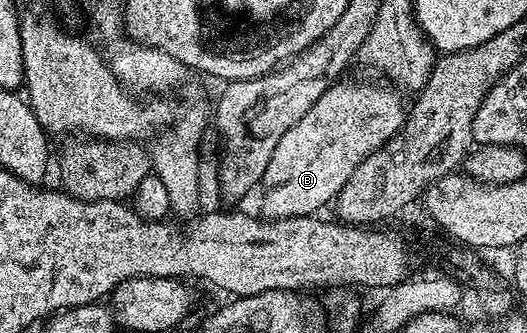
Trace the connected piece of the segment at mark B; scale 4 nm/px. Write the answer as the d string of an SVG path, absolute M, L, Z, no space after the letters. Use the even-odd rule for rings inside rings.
M338 80L311 104L307 116L295 124L295 128L287 128L283 132L283 140L275 144L275 152L271 152L271 164L267 164L267 172L263 179L265 195L261 198L260 213L266 219L294 218L304 214L316 215L325 205L332 203L337 194L351 180L351 172L363 164L371 152L375 152L387 140L394 138L405 125L407 102L392 85L377 82L345 82Z

